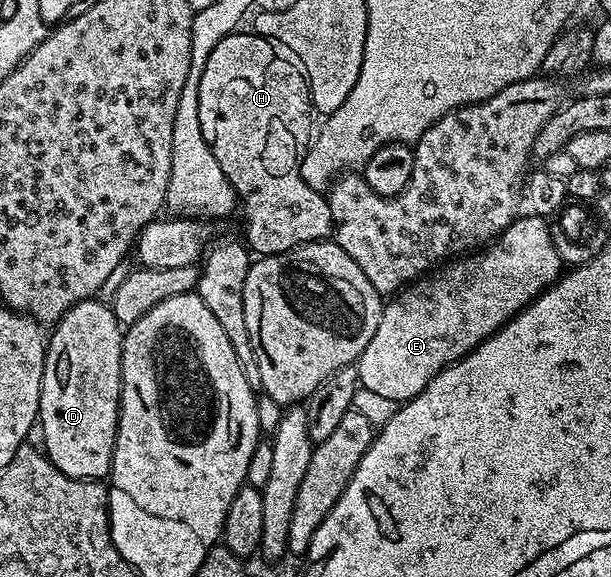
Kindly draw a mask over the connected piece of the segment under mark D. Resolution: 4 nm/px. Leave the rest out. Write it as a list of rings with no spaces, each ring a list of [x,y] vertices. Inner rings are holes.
[[[97,298],[79,301],[52,325],[45,345],[43,382],[39,390],[37,419],[43,451],[59,471],[76,480],[104,481],[109,476],[119,418],[123,326],[115,318],[112,307],[99,301]]]

